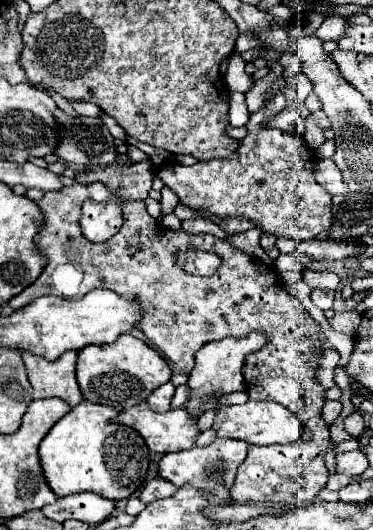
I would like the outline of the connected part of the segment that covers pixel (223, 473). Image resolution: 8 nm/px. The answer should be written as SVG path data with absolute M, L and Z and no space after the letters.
M215 439L207 447L193 447L179 453L167 453L159 461L159 477L171 481L175 487L183 487L185 483L191 483L201 493L209 491L207 495L211 495L209 497L211 503L227 503L231 501L229 491L233 487L237 467L243 463L247 455L247 447L249 443L243 443L237 439Z

